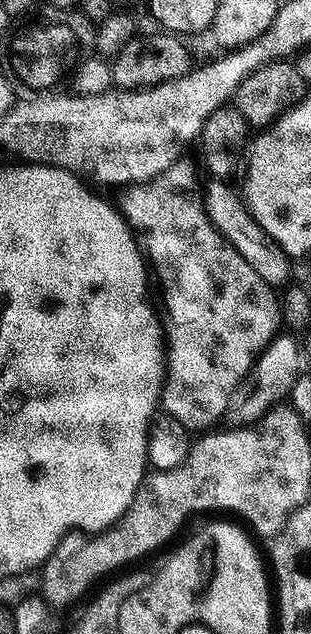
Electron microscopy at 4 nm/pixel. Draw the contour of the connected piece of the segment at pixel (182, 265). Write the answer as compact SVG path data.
M182 158L173 164L166 172L160 172L154 180L145 180L142 184L130 184L124 189L125 192L121 196L121 204L119 203L119 211L121 217L125 219L129 229L133 231L137 238L137 247L141 249L144 259L147 261L148 267L151 269L151 276L157 279L157 288L161 291L161 304L159 308L159 319L163 329L163 347L165 349L165 378L161 390L160 403L163 405L164 411L168 415L174 416L184 428L196 430L196 428L205 428L201 430L209 430L214 427L216 420L220 421L225 413L229 410L229 403L238 395L239 389L243 381L248 377L249 371L256 364L261 352L264 351L275 336L278 335L279 329L282 327L281 305L279 296L274 289L270 288L267 282L263 282L263 278L259 278L259 274L255 274L255 270L251 270L251 266L247 266L247 258L243 258L243 254L239 254L239 250L235 250L235 246L227 243L219 234L219 230L209 220L208 213L205 212L205 201L200 191L193 189L197 184L197 168L188 158Z

